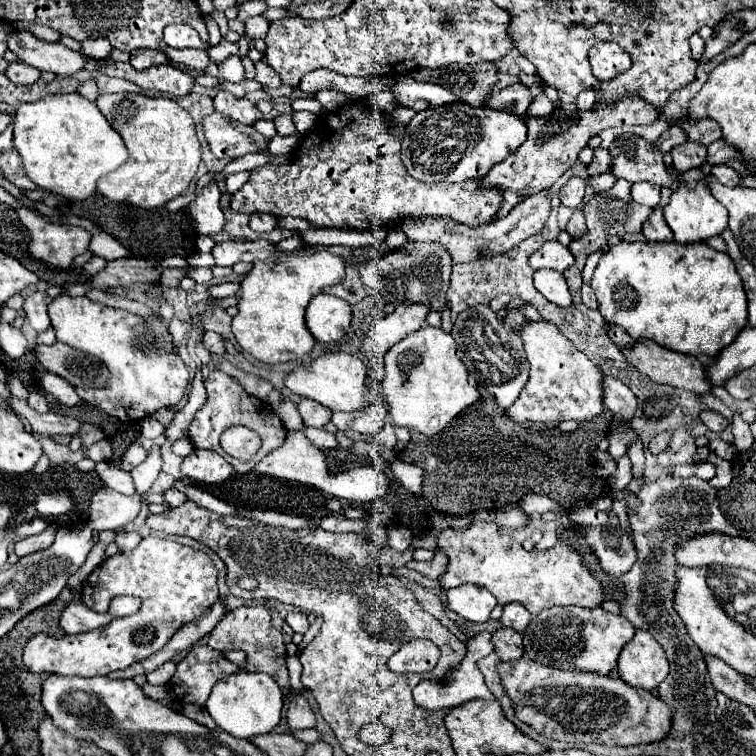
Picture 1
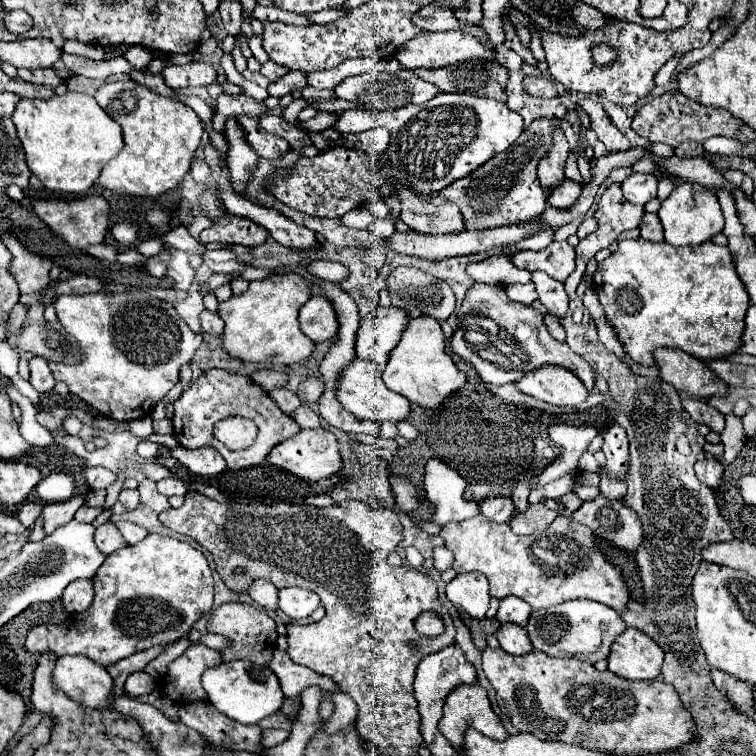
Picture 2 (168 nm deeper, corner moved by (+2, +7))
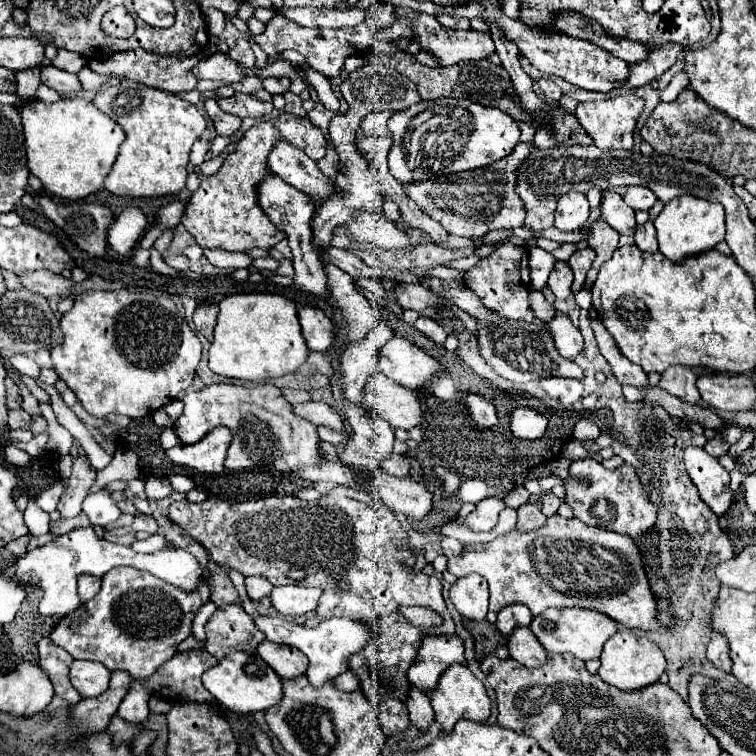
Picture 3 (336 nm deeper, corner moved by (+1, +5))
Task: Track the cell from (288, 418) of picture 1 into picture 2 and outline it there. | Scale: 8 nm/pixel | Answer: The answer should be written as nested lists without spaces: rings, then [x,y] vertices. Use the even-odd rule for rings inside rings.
[[[302,404],[298,410],[294,410],[292,418],[300,428],[320,428],[320,418],[316,412],[312,412],[306,404]]]

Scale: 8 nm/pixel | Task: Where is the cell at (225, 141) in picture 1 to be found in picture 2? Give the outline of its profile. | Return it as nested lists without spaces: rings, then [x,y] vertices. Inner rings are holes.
[[[236,116],[236,120],[240,120],[240,128],[244,128],[244,140],[248,140],[248,144],[252,144],[252,148],[256,148],[262,158],[278,158],[290,150],[286,140],[260,128],[256,118]]]

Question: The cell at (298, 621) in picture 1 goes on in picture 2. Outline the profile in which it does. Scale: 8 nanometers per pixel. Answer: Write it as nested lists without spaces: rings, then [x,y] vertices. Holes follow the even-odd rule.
[[[282,588],[278,596],[280,596],[280,602],[278,602],[280,610],[288,614],[292,620],[308,618],[320,606],[318,596],[304,588]]]

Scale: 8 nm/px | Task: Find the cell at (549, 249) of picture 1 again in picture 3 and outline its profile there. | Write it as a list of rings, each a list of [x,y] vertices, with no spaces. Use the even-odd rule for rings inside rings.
[[[555,262],[553,272],[549,274],[549,288],[557,298],[571,296],[571,284],[573,284],[573,272],[569,270],[567,262]]]

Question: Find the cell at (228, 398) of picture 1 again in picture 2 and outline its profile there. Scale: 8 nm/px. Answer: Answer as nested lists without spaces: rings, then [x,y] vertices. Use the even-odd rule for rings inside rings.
[[[220,368],[204,370],[202,376],[198,376],[180,394],[180,398],[174,402],[172,424],[174,424],[174,436],[184,448],[202,448],[202,446],[216,448],[224,456],[228,470],[258,466],[266,458],[266,454],[270,452],[270,448],[274,444],[288,440],[290,436],[294,436],[294,432],[300,430],[300,426],[288,414],[284,414],[258,384],[254,384],[246,376],[236,376],[236,374],[230,374]],[[228,416],[244,416],[244,418],[250,418],[256,422],[258,438],[254,440],[254,444],[250,448],[232,452],[226,446],[220,446],[220,442],[214,438],[212,428],[214,428],[216,420],[222,420]]]

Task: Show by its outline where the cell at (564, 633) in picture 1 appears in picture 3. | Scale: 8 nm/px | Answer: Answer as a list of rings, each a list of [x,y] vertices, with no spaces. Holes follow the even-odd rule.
[[[549,608],[533,618],[531,630],[537,636],[537,640],[541,640],[549,654],[569,652],[581,660],[591,660],[601,656],[603,644],[617,632],[617,622],[613,622],[605,614],[585,608]]]

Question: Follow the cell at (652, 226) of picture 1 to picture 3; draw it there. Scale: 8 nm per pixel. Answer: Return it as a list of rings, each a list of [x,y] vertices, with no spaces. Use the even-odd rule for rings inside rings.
[[[653,222],[639,224],[635,230],[635,246],[643,252],[657,252],[657,234]]]

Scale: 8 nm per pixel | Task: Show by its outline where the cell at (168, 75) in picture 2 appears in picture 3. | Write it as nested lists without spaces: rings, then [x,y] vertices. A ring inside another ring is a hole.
[[[217,52],[207,60],[201,60],[193,72],[197,74],[199,80],[209,78],[209,80],[221,80],[223,84],[235,84],[245,78],[239,64],[233,58],[229,58],[225,52]]]

